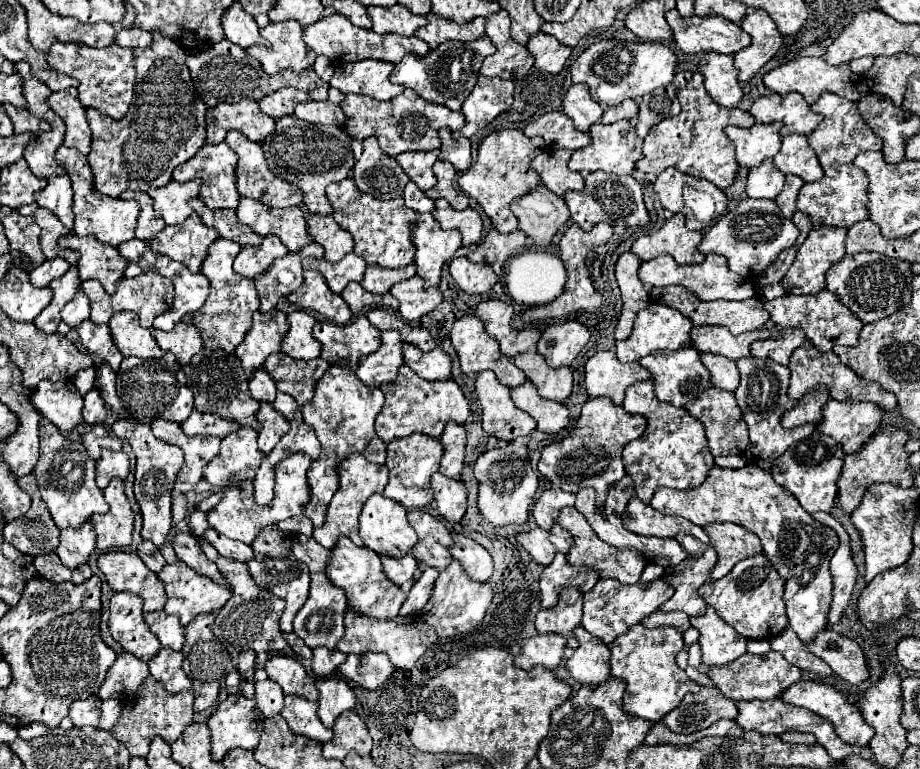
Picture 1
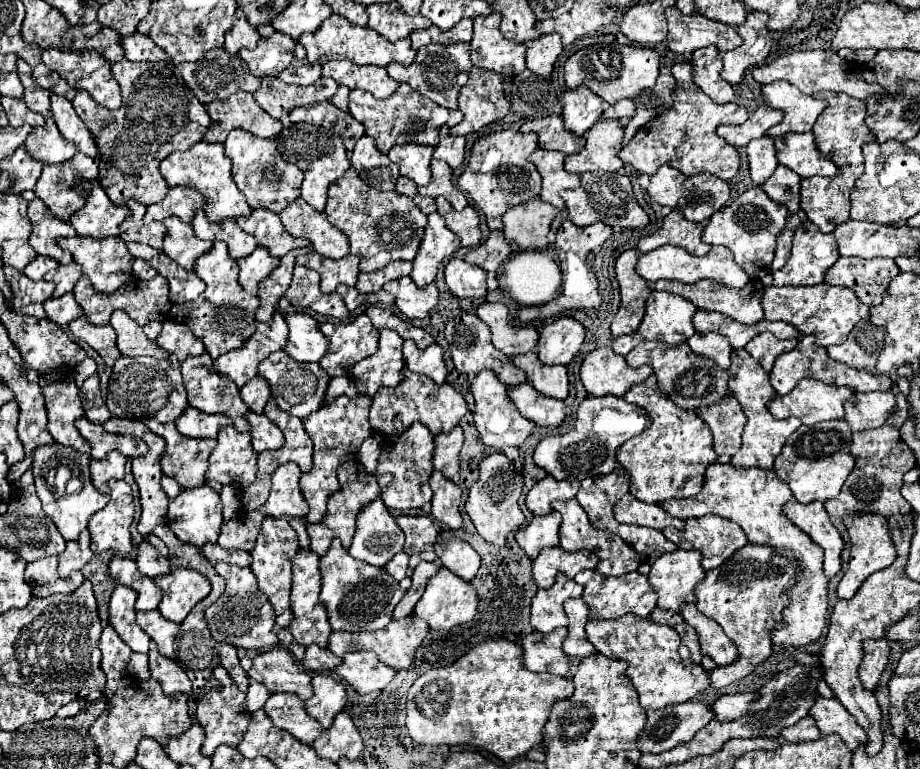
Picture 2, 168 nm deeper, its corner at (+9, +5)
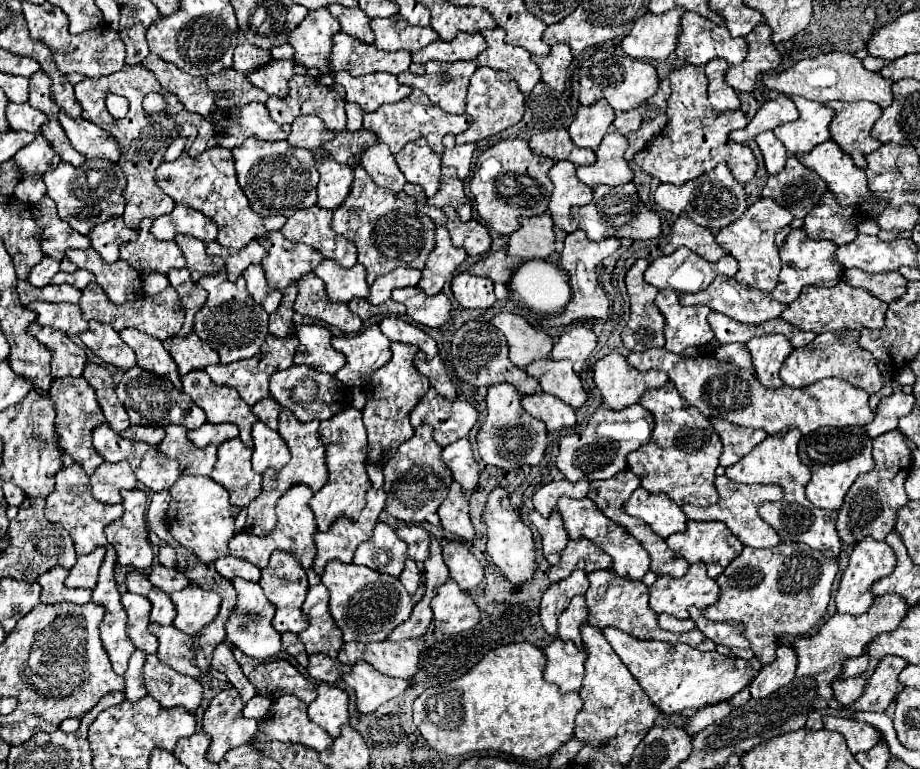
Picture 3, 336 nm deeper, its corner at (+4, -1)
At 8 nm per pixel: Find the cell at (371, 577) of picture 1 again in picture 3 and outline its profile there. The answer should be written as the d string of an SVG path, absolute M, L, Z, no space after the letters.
M329 561L321 575L321 583L329 589L329 611L337 627L343 631L343 641L383 641L409 617L415 605L397 577L355 563Z

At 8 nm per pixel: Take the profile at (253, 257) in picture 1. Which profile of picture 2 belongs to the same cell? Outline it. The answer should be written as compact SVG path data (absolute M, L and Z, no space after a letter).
M256 247L248 257L242 257L238 261L240 267L240 285L252 293L258 295L258 285L274 271L274 265L278 265L280 259L274 259L266 247Z

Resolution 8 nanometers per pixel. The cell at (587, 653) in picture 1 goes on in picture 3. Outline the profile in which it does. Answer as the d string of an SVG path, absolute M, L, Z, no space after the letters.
M577 595L571 599L569 607L559 617L557 635L561 635L563 639L571 639L577 647L581 647L581 633L579 631L581 631L583 623L587 623L587 605L585 605L585 597Z

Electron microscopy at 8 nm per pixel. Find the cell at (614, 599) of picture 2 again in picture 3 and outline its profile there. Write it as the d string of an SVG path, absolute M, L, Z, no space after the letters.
M611 569L595 571L595 573L589 573L587 577L591 583L585 593L587 607L589 607L589 617L587 617L589 625L599 627L599 629L605 629L611 625L611 627L619 627L639 639L657 639L657 641L669 641L669 643L681 642L691 645L699 651L715 650L715 643L707 639L698 629L683 634L669 633L669 631L659 629L657 613L649 607L649 589L641 581L627 581L627 579L615 577L615 573L611 573Z

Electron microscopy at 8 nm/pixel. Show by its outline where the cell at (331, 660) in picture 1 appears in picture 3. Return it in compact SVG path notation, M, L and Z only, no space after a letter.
M323 653L319 655L309 655L309 667L307 673L321 683L335 683L343 675L343 665L337 659L331 659Z

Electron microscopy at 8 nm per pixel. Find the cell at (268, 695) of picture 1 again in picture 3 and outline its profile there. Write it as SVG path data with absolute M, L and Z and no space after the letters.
M255 695L255 697L245 705L243 717L253 717L253 719L261 721L261 719L267 715L269 707L271 707L271 699L267 699L267 697L263 697L263 695Z

